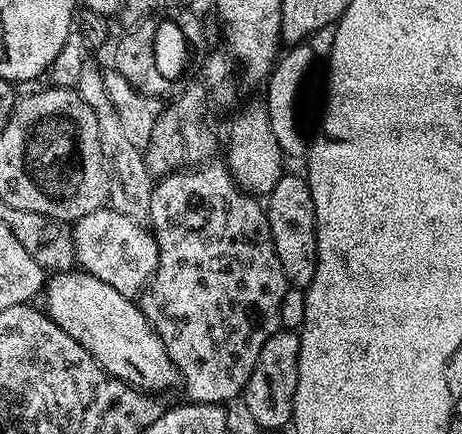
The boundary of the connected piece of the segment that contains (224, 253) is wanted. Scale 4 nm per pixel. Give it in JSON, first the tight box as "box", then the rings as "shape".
{"box":[137,162,289,404],"shape":[[[208,162],[194,170],[172,172],[171,175],[162,177],[151,189],[151,201],[146,219],[151,220],[149,231],[155,237],[155,244],[159,248],[159,265],[151,277],[146,288],[138,297],[137,303],[143,309],[145,318],[155,327],[155,333],[161,338],[169,358],[179,370],[182,383],[187,383],[187,392],[192,401],[197,404],[222,404],[227,400],[238,401],[243,394],[243,387],[249,382],[249,374],[253,374],[253,366],[257,366],[257,358],[261,354],[261,346],[275,332],[280,331],[282,296],[289,285],[285,274],[281,270],[281,262],[277,258],[277,250],[271,241],[271,231],[267,221],[267,209],[256,197],[249,192],[244,192],[231,176],[226,163]]]}

